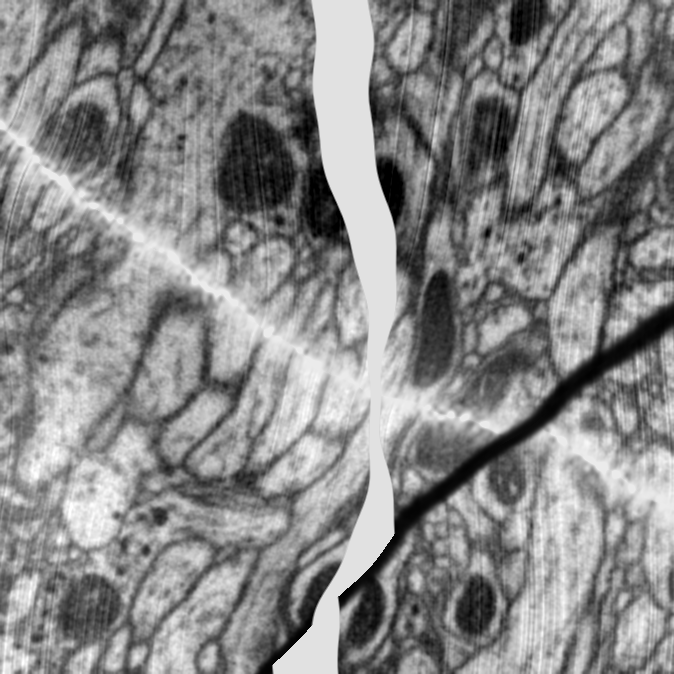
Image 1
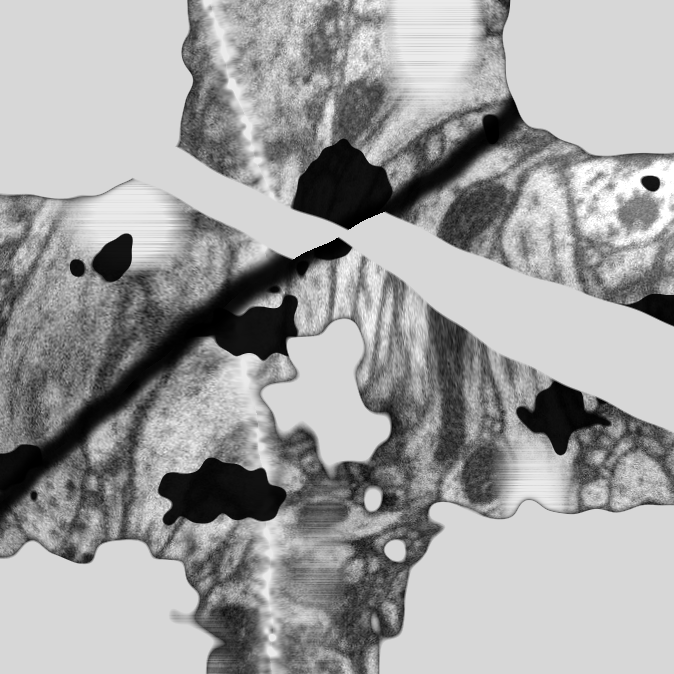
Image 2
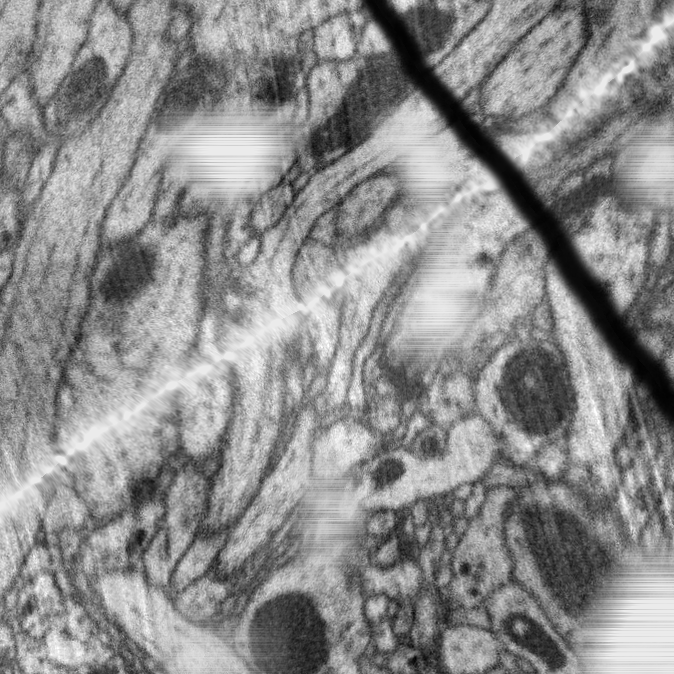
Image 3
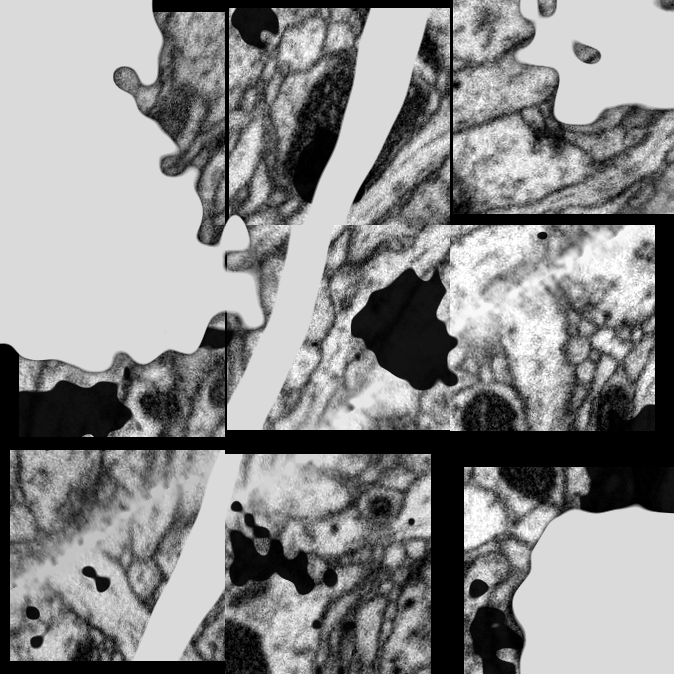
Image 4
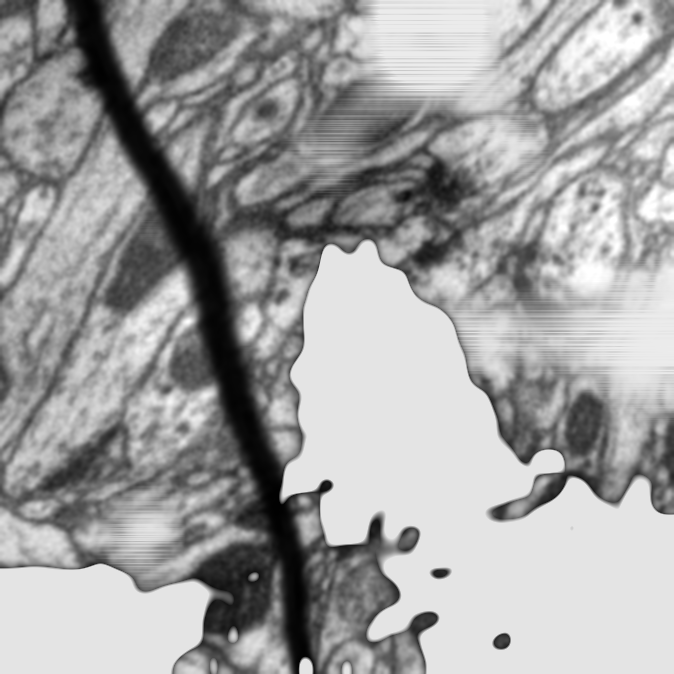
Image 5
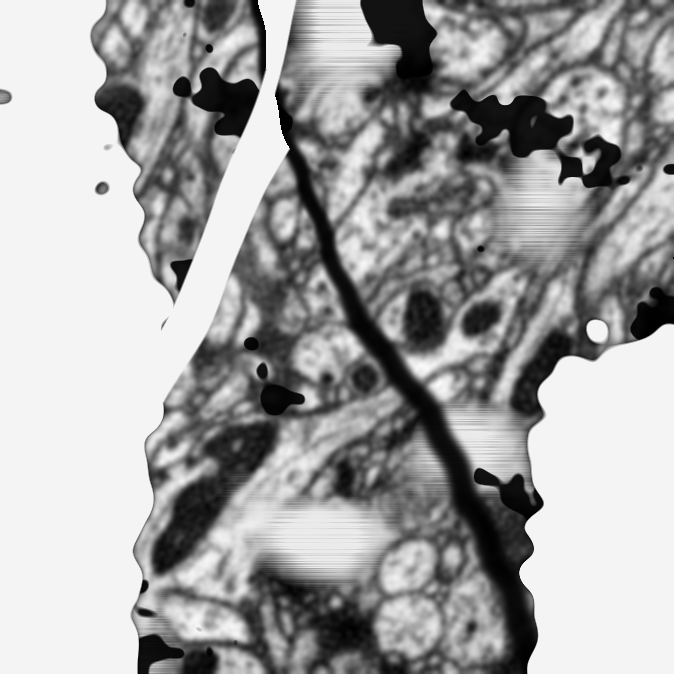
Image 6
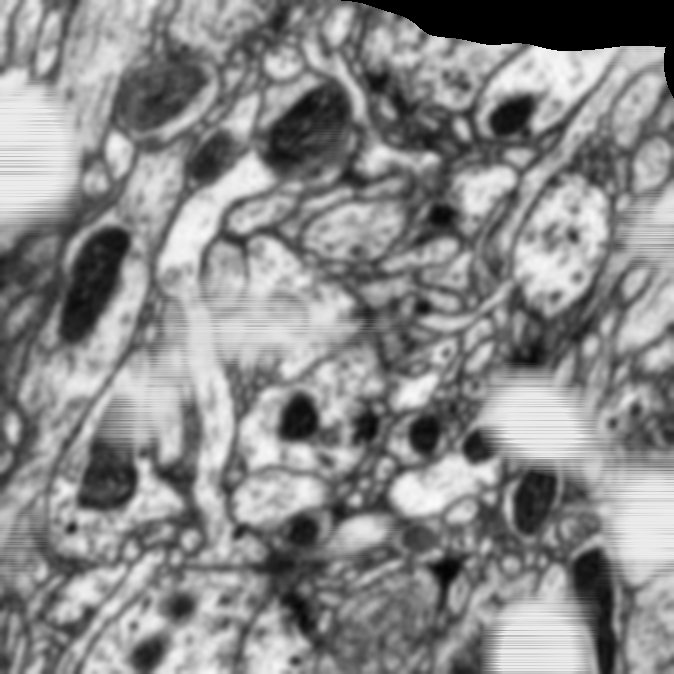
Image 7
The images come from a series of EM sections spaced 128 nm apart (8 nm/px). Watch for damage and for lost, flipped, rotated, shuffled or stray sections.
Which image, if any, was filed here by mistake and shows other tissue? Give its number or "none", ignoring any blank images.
none

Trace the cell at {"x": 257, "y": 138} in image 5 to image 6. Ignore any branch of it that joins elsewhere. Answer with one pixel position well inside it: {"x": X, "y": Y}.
{"x": 222, "y": 6}

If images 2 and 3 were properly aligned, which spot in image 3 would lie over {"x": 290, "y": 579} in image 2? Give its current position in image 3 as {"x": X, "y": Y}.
{"x": 354, "y": 578}

